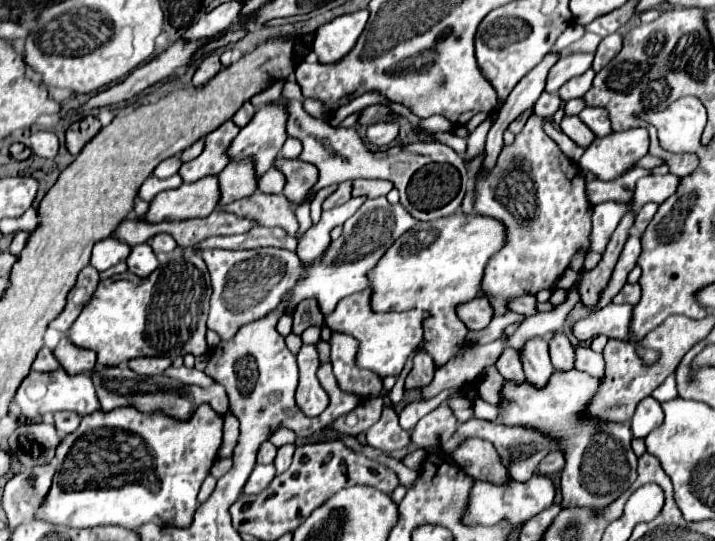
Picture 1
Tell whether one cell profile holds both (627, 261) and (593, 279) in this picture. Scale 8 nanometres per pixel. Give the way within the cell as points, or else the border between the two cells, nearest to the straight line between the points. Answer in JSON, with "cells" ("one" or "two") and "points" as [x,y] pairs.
{"cells":"two","points":[[598,309],[600,296],[610,283],[615,265],[631,233]]}

